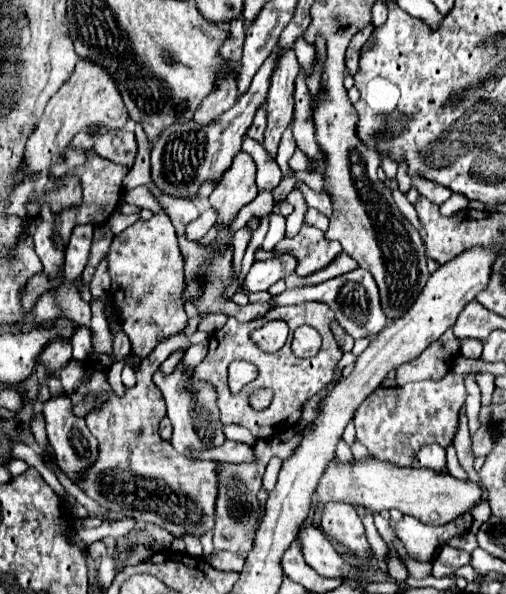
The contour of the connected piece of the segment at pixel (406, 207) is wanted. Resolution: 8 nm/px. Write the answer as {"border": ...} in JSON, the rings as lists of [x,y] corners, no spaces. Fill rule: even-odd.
{"border":[[[392,190],[391,192],[395,204],[398,206],[402,214],[404,214],[406,220],[408,220],[416,229],[421,229],[422,225],[418,220],[415,207],[407,200],[406,196],[404,196],[404,194],[402,194],[399,190]]]}

